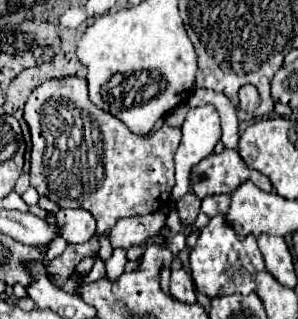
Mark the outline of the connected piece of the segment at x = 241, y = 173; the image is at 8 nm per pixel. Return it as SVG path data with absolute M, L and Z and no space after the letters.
M225 149L219 155L209 155L197 167L193 167L191 187L195 195L203 199L205 195L233 193L247 179L251 179L261 191L269 193L273 189L271 181L263 173L249 169L237 151Z

